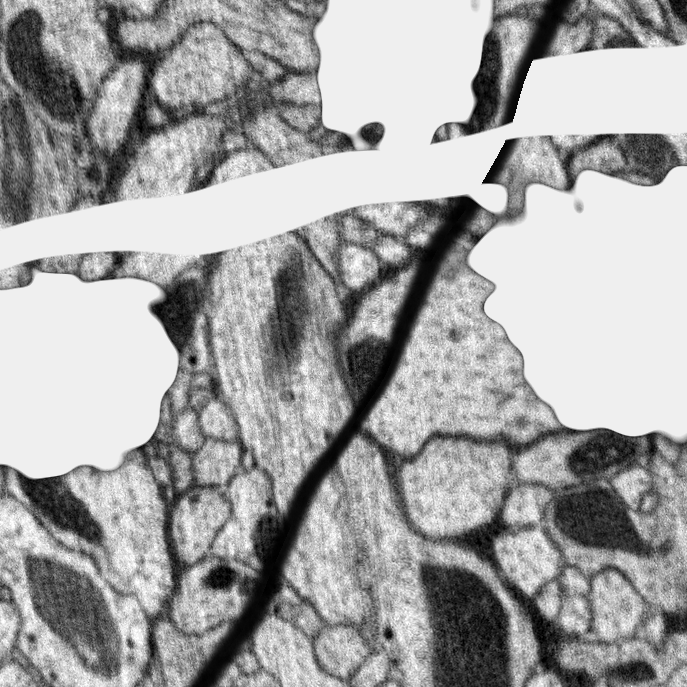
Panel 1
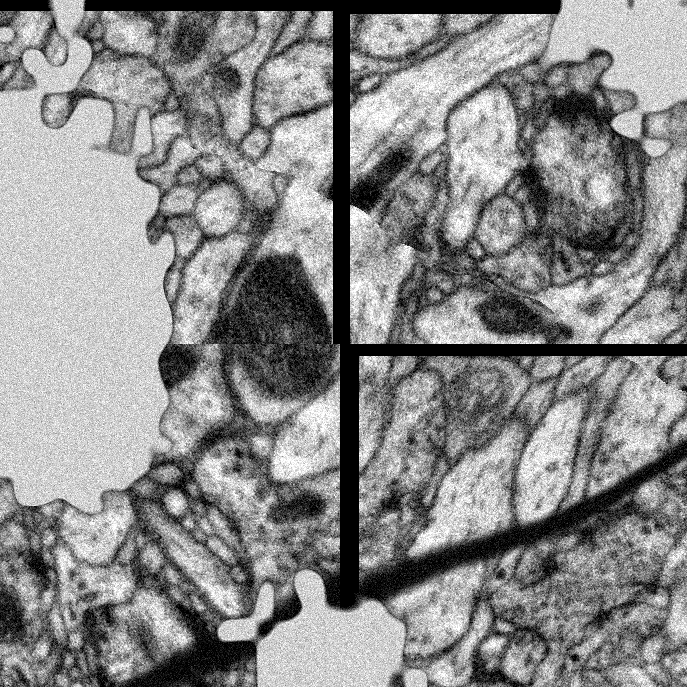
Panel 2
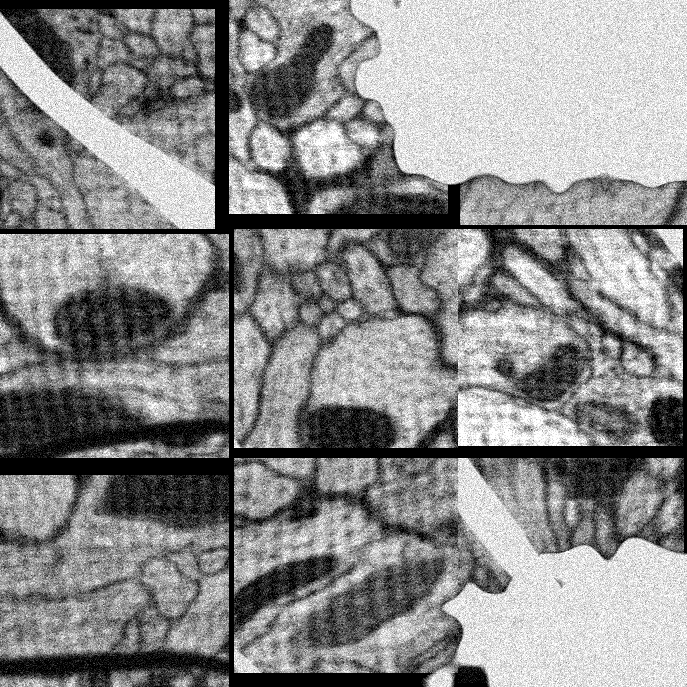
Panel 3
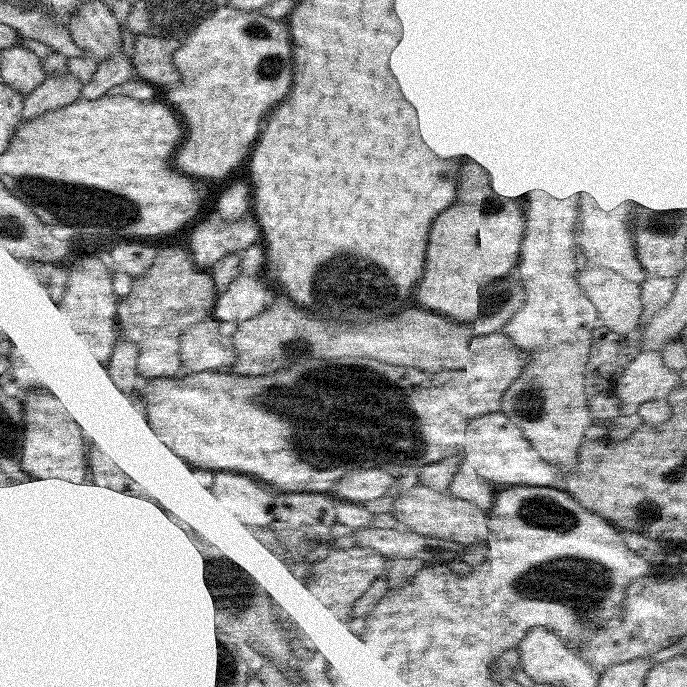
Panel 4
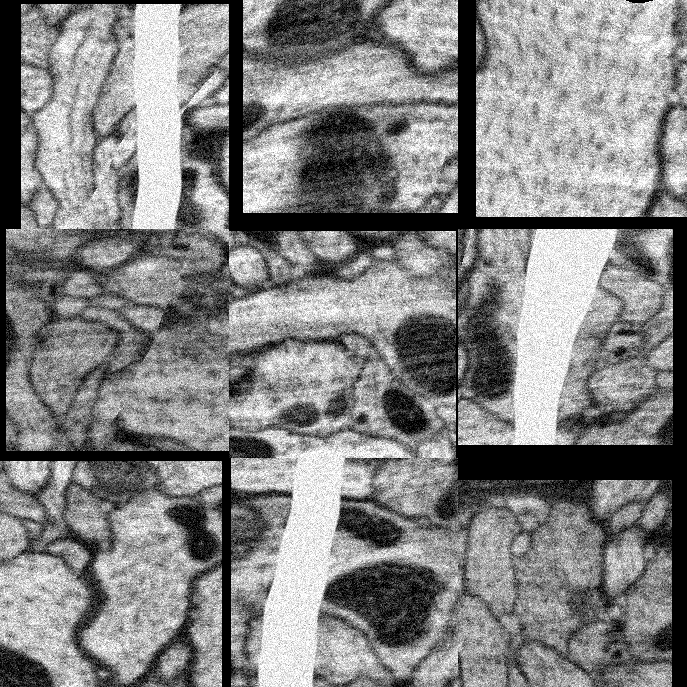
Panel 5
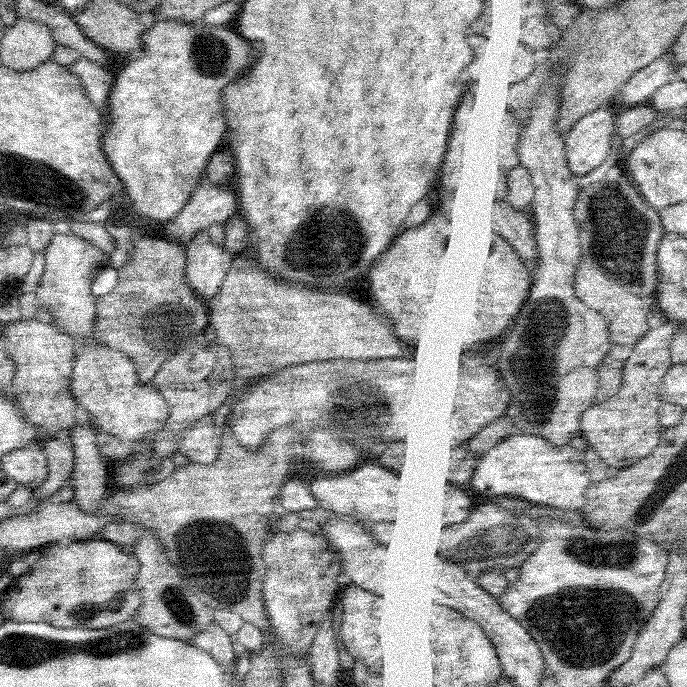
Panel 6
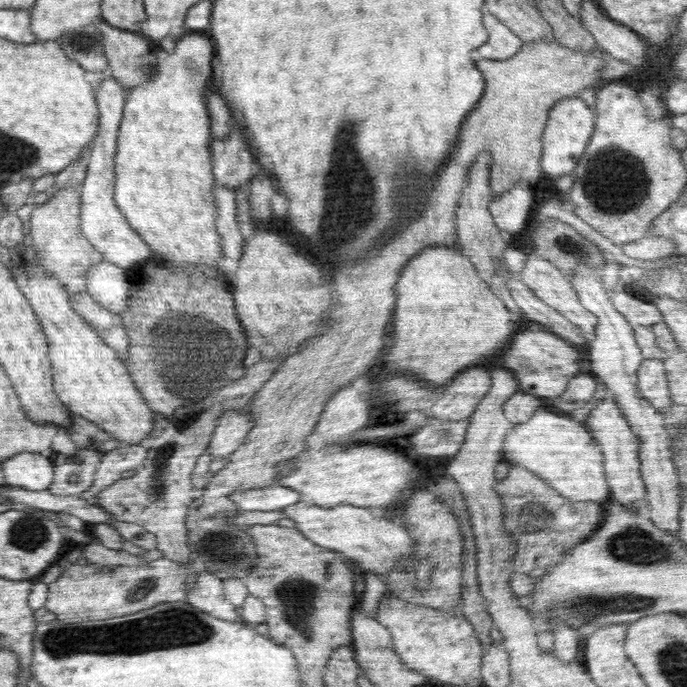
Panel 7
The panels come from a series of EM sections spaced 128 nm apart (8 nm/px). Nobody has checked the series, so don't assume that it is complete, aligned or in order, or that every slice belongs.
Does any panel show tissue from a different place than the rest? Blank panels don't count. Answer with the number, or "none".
2

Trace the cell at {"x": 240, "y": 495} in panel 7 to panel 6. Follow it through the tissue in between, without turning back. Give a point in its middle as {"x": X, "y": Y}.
{"x": 295, "y": 496}

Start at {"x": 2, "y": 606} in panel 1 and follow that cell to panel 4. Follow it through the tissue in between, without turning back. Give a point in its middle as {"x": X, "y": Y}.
{"x": 544, "y": 657}

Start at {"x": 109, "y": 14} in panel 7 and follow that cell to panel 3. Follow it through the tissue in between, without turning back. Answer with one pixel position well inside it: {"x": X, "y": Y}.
{"x": 412, "y": 296}

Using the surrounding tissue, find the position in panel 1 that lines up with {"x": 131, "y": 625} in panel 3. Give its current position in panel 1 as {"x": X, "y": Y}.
{"x": 307, "y": 591}

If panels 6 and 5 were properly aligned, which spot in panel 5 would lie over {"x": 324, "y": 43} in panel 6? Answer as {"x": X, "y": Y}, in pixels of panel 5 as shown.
{"x": 540, "y": 47}

